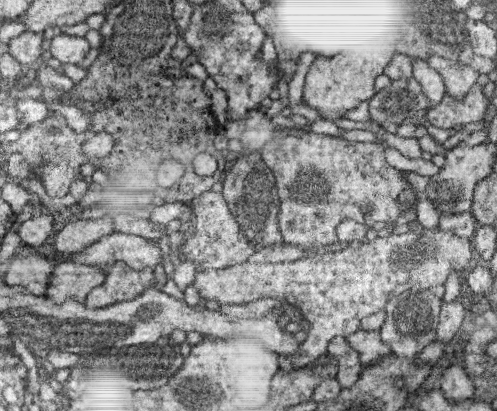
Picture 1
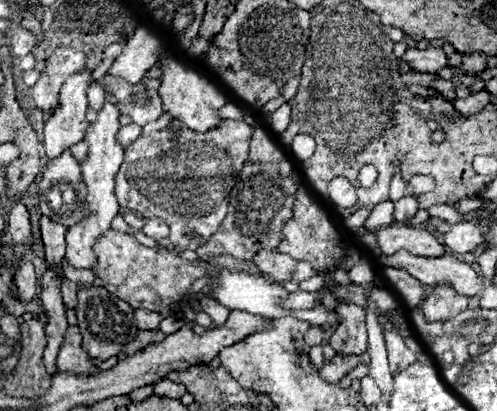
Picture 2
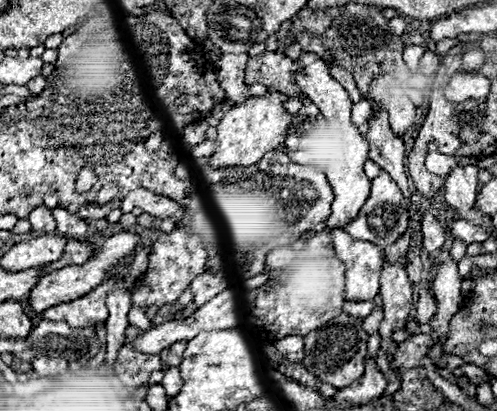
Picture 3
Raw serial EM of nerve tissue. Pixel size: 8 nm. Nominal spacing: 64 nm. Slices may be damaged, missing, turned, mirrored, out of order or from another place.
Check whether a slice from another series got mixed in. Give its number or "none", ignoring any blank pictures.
none

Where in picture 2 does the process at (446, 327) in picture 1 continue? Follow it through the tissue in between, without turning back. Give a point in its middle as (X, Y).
(69, 358)

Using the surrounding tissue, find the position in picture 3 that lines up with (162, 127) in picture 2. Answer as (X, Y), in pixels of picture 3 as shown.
(289, 154)

